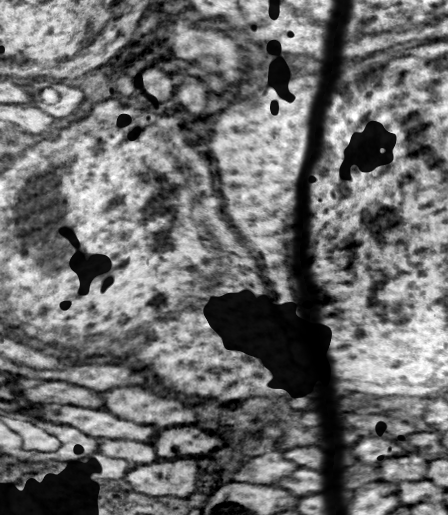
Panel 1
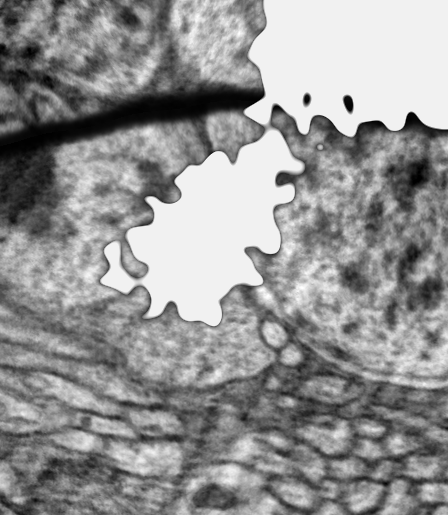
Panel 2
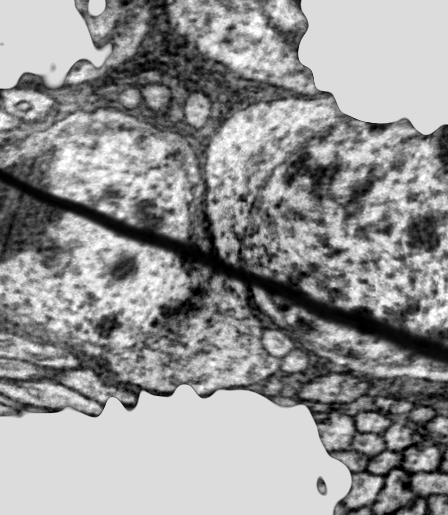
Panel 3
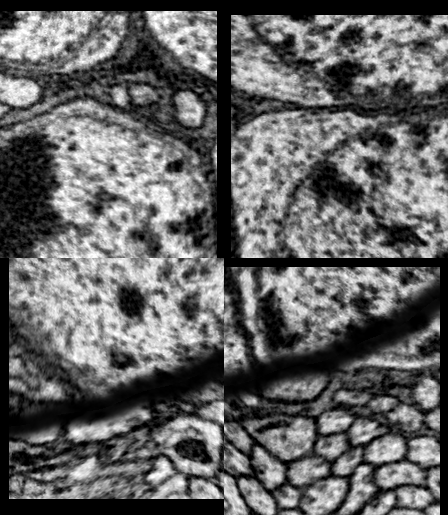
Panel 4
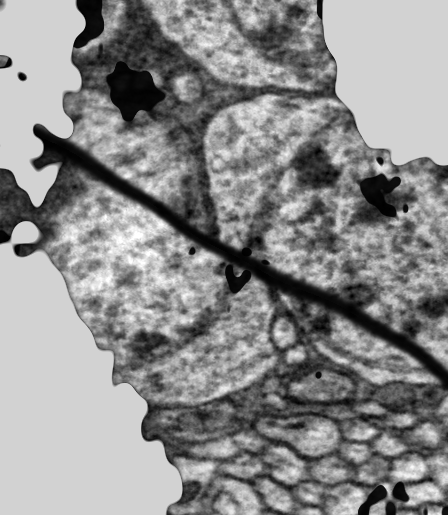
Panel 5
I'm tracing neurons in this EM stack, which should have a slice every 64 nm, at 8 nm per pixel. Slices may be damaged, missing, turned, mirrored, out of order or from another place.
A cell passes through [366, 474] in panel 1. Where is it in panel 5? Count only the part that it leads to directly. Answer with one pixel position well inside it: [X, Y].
[369, 474]

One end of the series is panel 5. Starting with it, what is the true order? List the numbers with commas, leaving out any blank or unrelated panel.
5, 4, 3, 2, 1

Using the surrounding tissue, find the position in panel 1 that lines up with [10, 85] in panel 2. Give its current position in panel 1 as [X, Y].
[6, 82]

